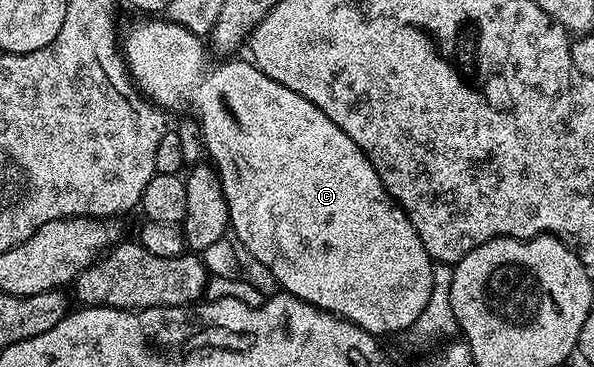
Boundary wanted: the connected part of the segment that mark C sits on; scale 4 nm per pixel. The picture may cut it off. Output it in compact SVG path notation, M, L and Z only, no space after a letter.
M137 19L129 30L123 33L123 56L125 68L128 69L133 84L137 86L142 97L153 102L162 110L174 109L178 115L192 114L200 124L204 152L208 160L217 171L217 178L223 187L223 195L227 201L229 212L229 229L235 235L236 243L242 244L255 258L271 271L276 284L292 297L298 297L306 301L308 305L314 305L316 309L322 309L328 313L334 313L336 317L344 317L346 321L363 327L363 331L374 335L381 333L404 334L423 315L423 307L427 307L427 299L431 299L431 287L433 286L434 260L423 247L423 239L415 231L411 219L404 209L393 200L393 196L385 189L384 183L379 179L377 168L369 162L367 155L356 143L350 139L343 130L335 127L319 107L315 107L303 95L295 95L283 83L268 77L265 72L252 60L233 61L235 59L217 59L209 61L210 50L206 42L200 36L187 27L179 27L168 19Z

